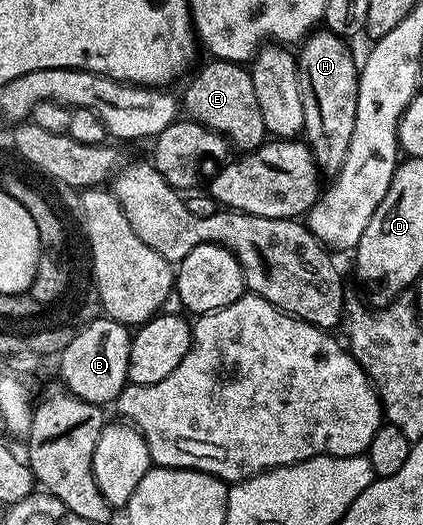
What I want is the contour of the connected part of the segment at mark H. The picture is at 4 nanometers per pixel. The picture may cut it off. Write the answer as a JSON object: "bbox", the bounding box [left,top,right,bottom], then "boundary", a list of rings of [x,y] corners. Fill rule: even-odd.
{"bbox":[297,29,359,173],"boundary":[[[316,29],[303,40],[297,51],[297,70],[303,106],[302,134],[320,172],[337,173],[341,169],[345,153],[349,153],[349,137],[353,135],[359,67],[357,59],[355,63],[350,49],[343,43],[346,42],[332,31]]]}

